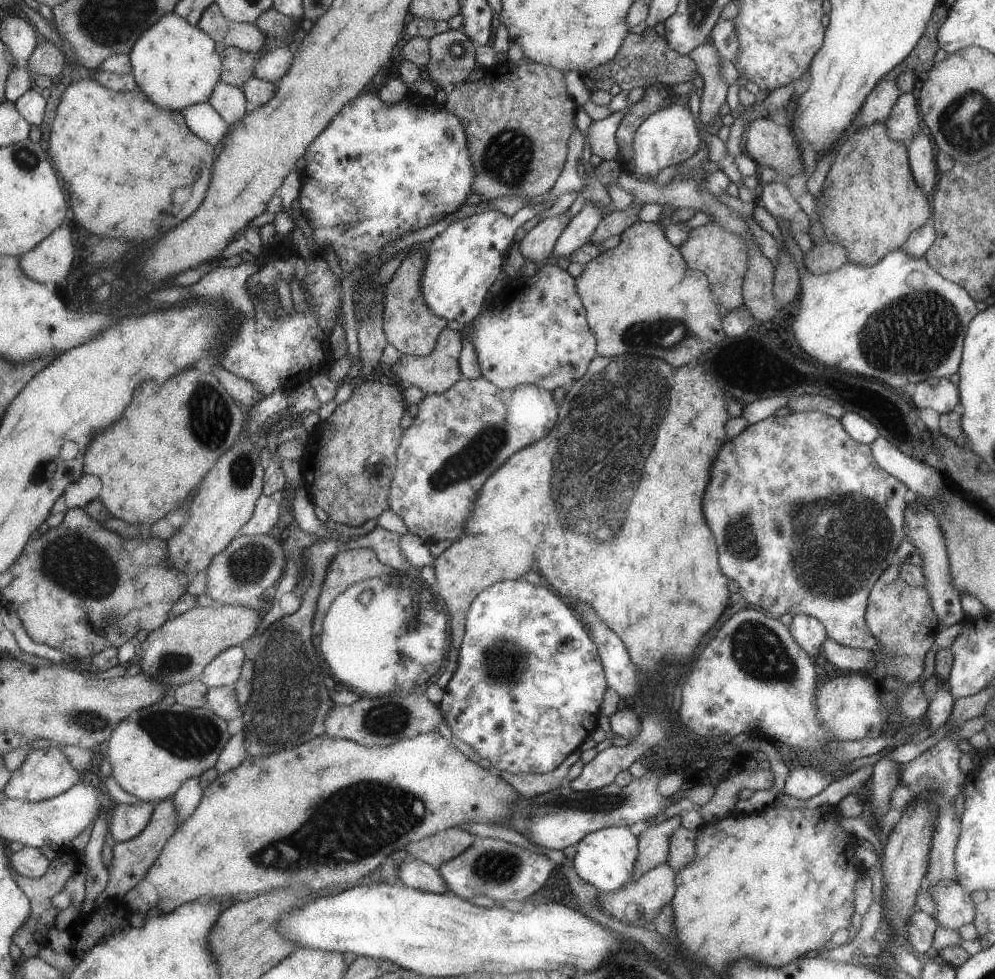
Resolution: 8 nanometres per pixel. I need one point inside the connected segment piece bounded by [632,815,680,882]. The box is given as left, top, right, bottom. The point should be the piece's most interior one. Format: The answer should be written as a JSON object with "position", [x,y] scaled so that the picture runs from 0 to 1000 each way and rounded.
{"position":[657,857]}

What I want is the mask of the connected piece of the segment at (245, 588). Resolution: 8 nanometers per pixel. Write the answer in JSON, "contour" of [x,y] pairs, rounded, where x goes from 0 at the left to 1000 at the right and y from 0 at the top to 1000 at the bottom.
{"contour":[[[268,544],[261,546],[242,546],[233,550],[222,564],[213,570],[206,582],[207,602],[205,607],[211,609],[216,617],[238,618],[248,620],[248,615],[258,611],[268,599],[272,599],[280,588],[287,574],[280,553],[276,554]]]}

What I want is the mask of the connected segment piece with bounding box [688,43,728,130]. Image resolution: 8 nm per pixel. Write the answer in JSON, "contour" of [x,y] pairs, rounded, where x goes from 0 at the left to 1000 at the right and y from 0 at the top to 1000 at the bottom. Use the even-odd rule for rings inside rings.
{"contour":[[[717,44],[699,47],[691,58],[696,61],[702,72],[702,85],[706,89],[704,99],[704,123],[708,133],[714,129],[723,108],[729,104],[732,87],[725,76],[724,57]]]}

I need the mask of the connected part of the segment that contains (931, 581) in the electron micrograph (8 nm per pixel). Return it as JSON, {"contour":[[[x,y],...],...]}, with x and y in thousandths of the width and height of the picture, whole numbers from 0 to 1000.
{"contour":[[[917,510],[914,514],[913,523],[910,523],[910,539],[911,550],[920,559],[923,566],[926,566],[926,579],[930,578],[929,585],[929,602],[933,603],[936,611],[937,622],[940,624],[943,639],[952,641],[957,637],[964,636],[969,631],[969,625],[965,618],[965,609],[960,603],[956,603],[956,590],[954,586],[950,586],[950,574],[952,574],[952,566],[950,566],[950,556],[946,550],[946,541],[942,537],[940,527],[928,517],[921,514]]]}

